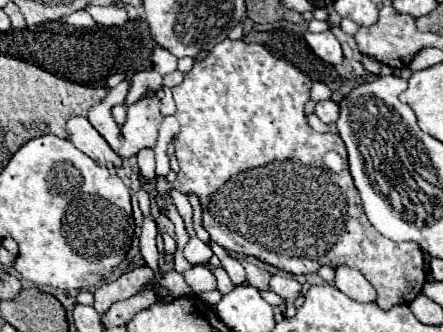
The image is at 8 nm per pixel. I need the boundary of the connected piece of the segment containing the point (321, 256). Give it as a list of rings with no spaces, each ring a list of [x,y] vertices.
[[[225,38],[223,42],[219,42],[205,60],[195,62],[195,66],[191,68],[191,72],[185,74],[183,82],[179,86],[173,88],[173,98],[177,102],[177,112],[175,118],[181,124],[181,132],[175,136],[173,146],[175,146],[175,156],[179,160],[179,174],[175,182],[167,182],[165,178],[157,178],[155,186],[159,190],[159,194],[169,194],[171,188],[181,190],[183,194],[187,192],[195,192],[201,198],[201,208],[203,208],[203,226],[205,230],[211,234],[211,240],[217,242],[219,246],[223,246],[227,252],[235,252],[235,254],[245,254],[245,256],[255,256],[271,266],[277,266],[289,274],[311,274],[317,272],[321,266],[331,266],[337,268],[341,264],[351,266],[355,270],[359,270],[377,290],[377,304],[381,308],[391,308],[395,304],[409,304],[413,298],[417,298],[421,294],[421,288],[425,284],[425,260],[423,260],[423,252],[415,242],[393,242],[385,236],[381,236],[377,230],[373,230],[373,226],[369,224],[369,220],[365,218],[363,206],[361,206],[361,198],[357,194],[357,188],[353,184],[353,178],[349,174],[347,168],[343,168],[341,172],[331,172],[325,164],[323,164],[323,156],[327,152],[337,152],[343,160],[347,160],[347,152],[345,152],[345,144],[339,138],[339,134],[319,134],[315,130],[311,130],[311,126],[307,124],[307,116],[303,112],[305,102],[309,100],[309,90],[311,90],[311,78],[305,76],[301,70],[297,70],[295,66],[291,66],[289,62],[275,58],[269,50],[265,50],[261,44],[247,44],[243,40],[233,42],[229,38]]]

